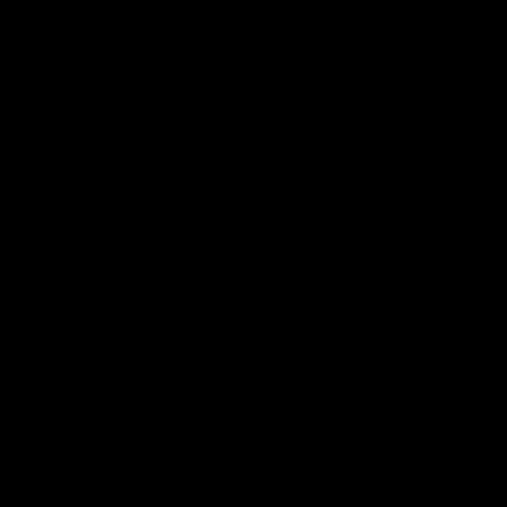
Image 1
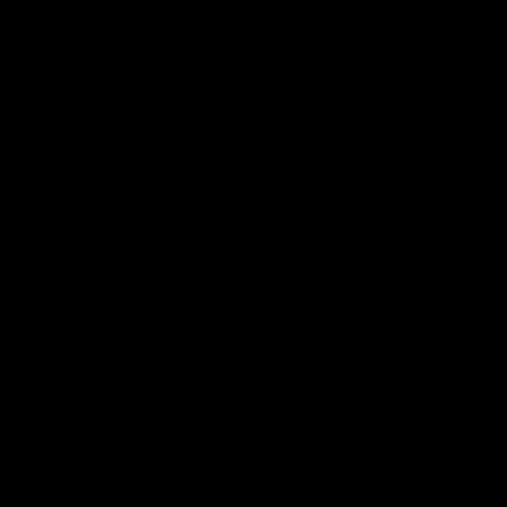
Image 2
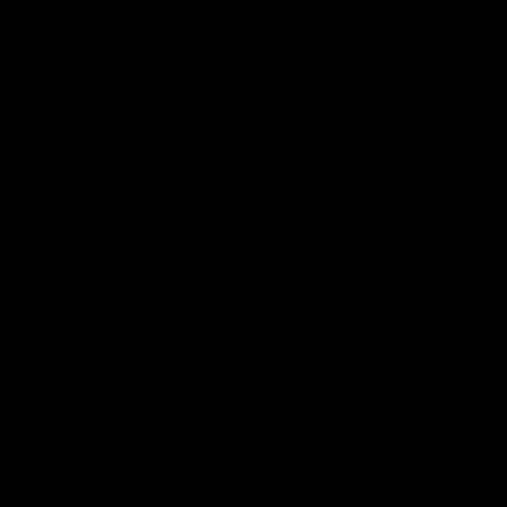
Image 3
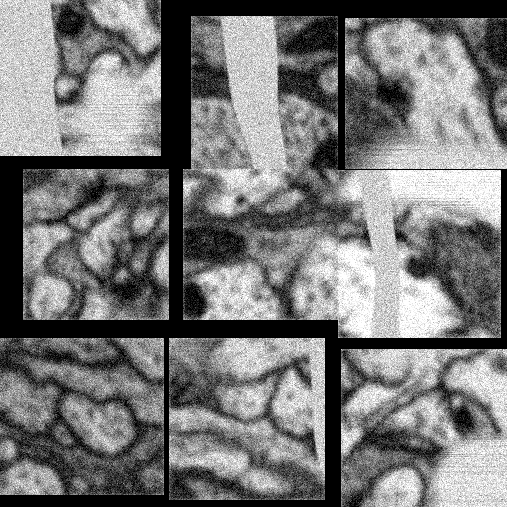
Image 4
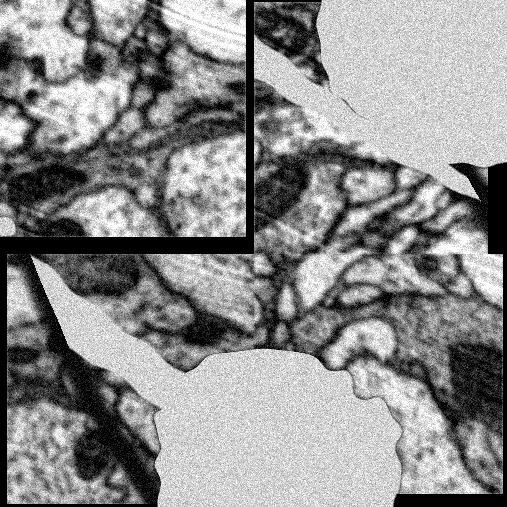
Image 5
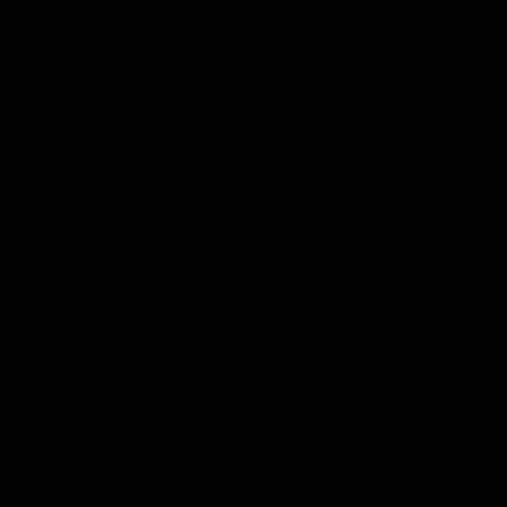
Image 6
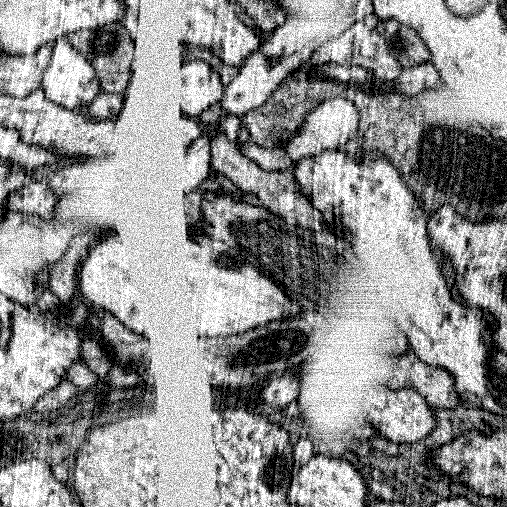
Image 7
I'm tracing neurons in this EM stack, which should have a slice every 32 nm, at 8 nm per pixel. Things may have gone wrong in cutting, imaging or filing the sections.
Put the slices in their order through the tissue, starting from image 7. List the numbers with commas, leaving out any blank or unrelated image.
7, 4, 5

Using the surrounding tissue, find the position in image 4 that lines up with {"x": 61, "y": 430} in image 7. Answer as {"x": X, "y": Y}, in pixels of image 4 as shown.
{"x": 288, "y": 236}

